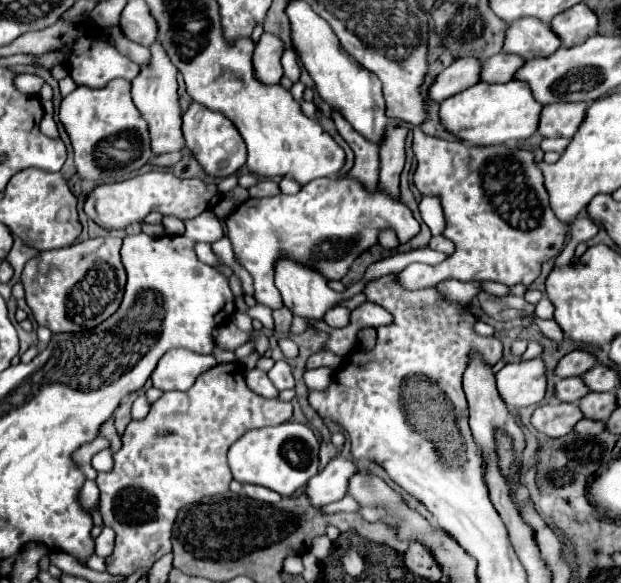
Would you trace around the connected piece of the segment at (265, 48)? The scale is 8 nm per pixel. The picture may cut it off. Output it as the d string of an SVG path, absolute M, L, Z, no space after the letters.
M264 32L258 40L258 46L254 50L254 70L260 82L266 84L278 84L282 78L282 64L280 58L284 54L284 42L282 38Z

